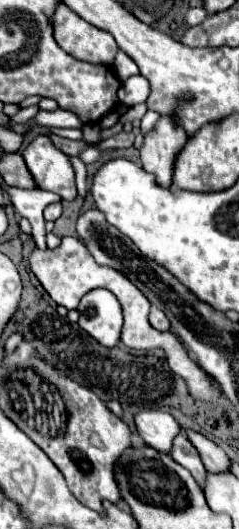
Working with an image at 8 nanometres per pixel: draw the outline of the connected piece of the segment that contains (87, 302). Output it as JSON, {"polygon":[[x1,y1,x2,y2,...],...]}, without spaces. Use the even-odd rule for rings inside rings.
{"polygon":[[97,287,95,291,83,295,79,303,79,313,79,325,101,345,113,347,119,343,123,309,119,307,119,299,115,299,111,291]]}

